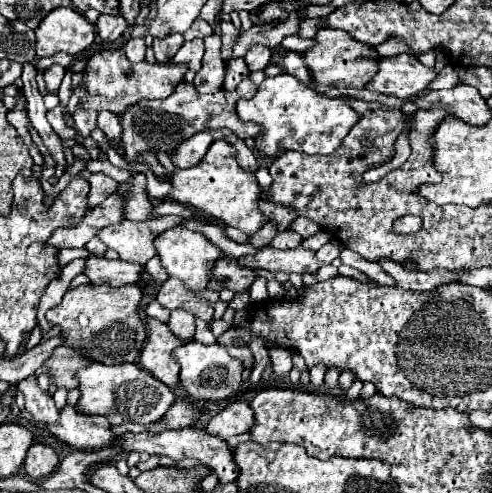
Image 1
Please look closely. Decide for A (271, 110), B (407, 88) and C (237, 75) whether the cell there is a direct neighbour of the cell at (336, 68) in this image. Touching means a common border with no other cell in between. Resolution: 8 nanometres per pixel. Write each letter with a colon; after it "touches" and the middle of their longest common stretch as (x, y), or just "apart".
A: touches (314, 91)
B: touches (374, 73)
C: apart

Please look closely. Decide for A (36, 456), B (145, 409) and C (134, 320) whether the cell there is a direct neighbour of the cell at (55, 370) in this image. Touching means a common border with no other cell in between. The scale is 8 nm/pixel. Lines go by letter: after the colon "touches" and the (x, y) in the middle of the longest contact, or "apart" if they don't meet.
A: apart
B: touches (77, 371)
C: touches (77, 352)

